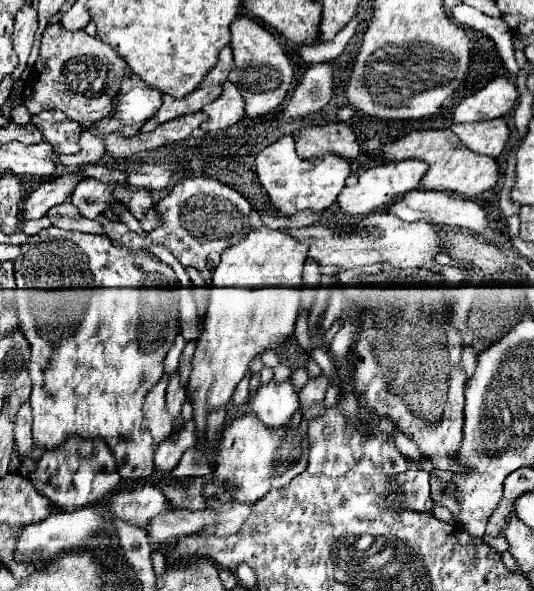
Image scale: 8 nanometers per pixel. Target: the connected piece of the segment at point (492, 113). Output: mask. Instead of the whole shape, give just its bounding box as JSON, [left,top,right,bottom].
[453,78,517,122]

